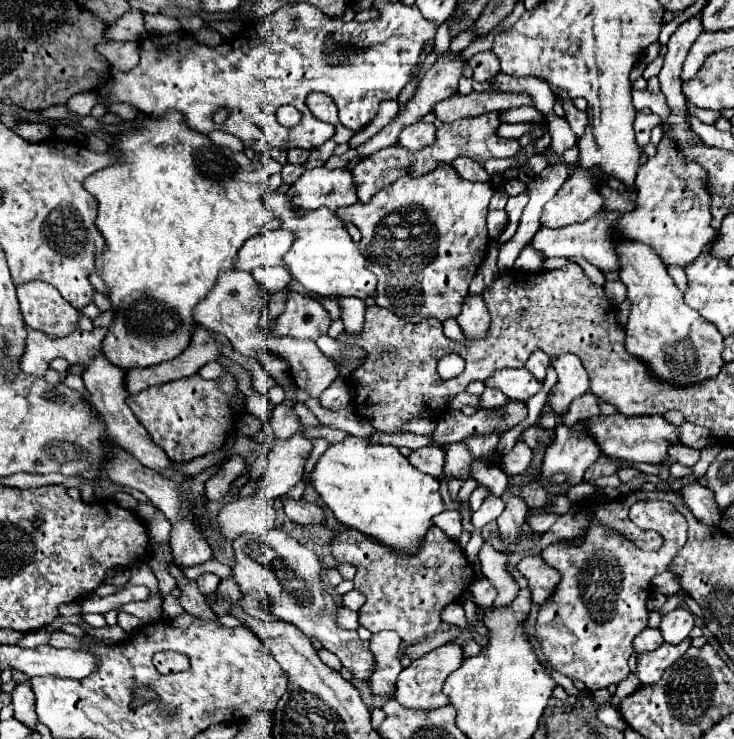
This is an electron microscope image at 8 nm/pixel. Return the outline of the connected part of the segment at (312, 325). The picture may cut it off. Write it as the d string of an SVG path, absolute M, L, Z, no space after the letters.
M289 291L285 301L285 311L279 313L271 321L271 329L279 333L279 337L295 337L295 339L317 339L325 335L331 325L329 313L317 299L305 297L301 293Z

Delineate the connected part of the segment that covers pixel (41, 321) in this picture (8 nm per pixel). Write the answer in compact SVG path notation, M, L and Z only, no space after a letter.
M43 281L19 285L17 299L25 323L49 337L67 337L67 333L79 329L81 313L71 307L55 287L43 285Z

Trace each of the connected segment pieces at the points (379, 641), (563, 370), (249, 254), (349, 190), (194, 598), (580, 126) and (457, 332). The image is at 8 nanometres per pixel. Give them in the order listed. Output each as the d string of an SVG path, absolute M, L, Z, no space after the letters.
M381 631L371 635L369 645L375 657L375 671L371 673L371 679L367 679L371 695L395 697L395 681L403 669L399 663L401 639L393 631Z
M571 353L559 355L553 361L553 367L557 371L557 383L549 391L545 405L541 409L541 415L543 413L561 415L569 409L569 405L575 397L581 397L583 393L589 391L589 377L587 377L587 371L585 371L583 363L579 361L579 357L575 357Z
M283 229L259 233L241 245L235 267L241 271L253 271L263 265L283 265L283 255L293 241L293 233Z
M315 167L305 171L287 191L289 199L293 201L293 205L297 205L303 211L313 211L319 207L327 207L337 211L339 207L349 207L353 203L357 203L357 189L353 183L353 175L349 169L327 169L327 167Z
M175 564L169 566L169 573L177 581L177 587L181 589L181 597L179 597L179 603L183 609L187 609L187 613L191 615L197 615L197 617L205 617L205 619L217 619L215 613L205 605L205 599L201 595L201 591L197 589L197 583L195 581L189 581L183 571L177 567Z
M563 99L561 101L563 109L565 109L565 119L569 121L569 126L575 135L583 135L585 133L585 127L587 127L587 113L583 111L577 111L575 105L569 101L569 99Z
M447 319L447 323L443 323L443 327L445 327L445 335L447 335L451 341L461 343L461 339L465 339L465 337L463 337L463 331L459 329L459 325L457 325L455 319Z

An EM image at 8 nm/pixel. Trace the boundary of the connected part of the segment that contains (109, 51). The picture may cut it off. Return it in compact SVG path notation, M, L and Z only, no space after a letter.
M101 43L97 49L119 71L129 71L139 63L137 43Z

